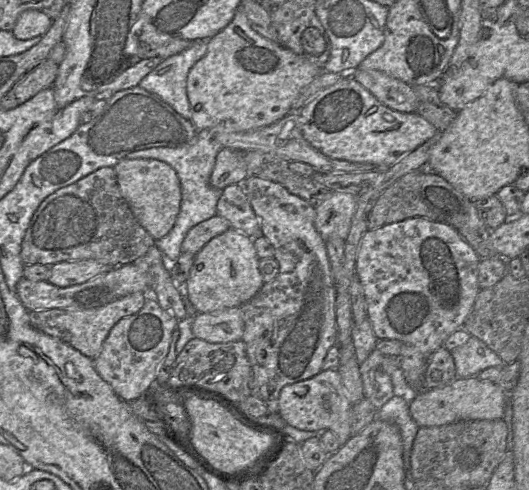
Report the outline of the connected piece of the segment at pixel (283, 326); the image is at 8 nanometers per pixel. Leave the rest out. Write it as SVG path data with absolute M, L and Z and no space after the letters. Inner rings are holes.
M247 177L241 185L259 218L261 236L271 243L274 248L273 257L279 263L277 276L264 283L252 298L241 306L244 318L242 340L251 366L251 395L261 400L269 411L278 413L281 389L318 374L322 370L328 350L337 344L336 289L325 241L315 227L315 207L272 180Z

